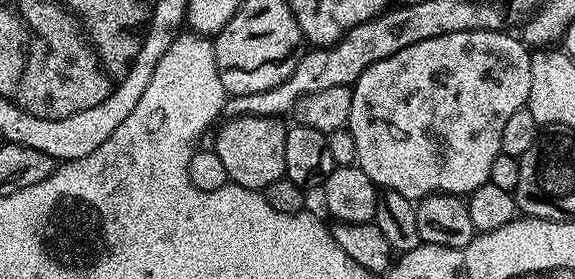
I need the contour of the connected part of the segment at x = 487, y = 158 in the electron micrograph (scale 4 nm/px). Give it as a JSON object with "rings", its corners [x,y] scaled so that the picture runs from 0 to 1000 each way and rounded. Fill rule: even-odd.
{"rings":[[[814,108],[812,115],[784,115],[777,129],[757,129],[750,143],[729,143],[729,158],[715,158],[715,172],[701,172],[701,186],[687,186],[687,201],[673,201],[673,215],[659,215],[645,229],[621,276],[610,319],[610,416],[603,462],[617,487],[619,591],[663,681],[694,688],[694,703],[708,703],[720,717],[739,710],[746,695],[793,695],[814,703],[826,674],[849,652],[854,631],[854,584],[868,559],[875,516],[875,455],[892,405],[915,391],[923,330],[923,179],[904,133],[890,136],[870,108]]]}

